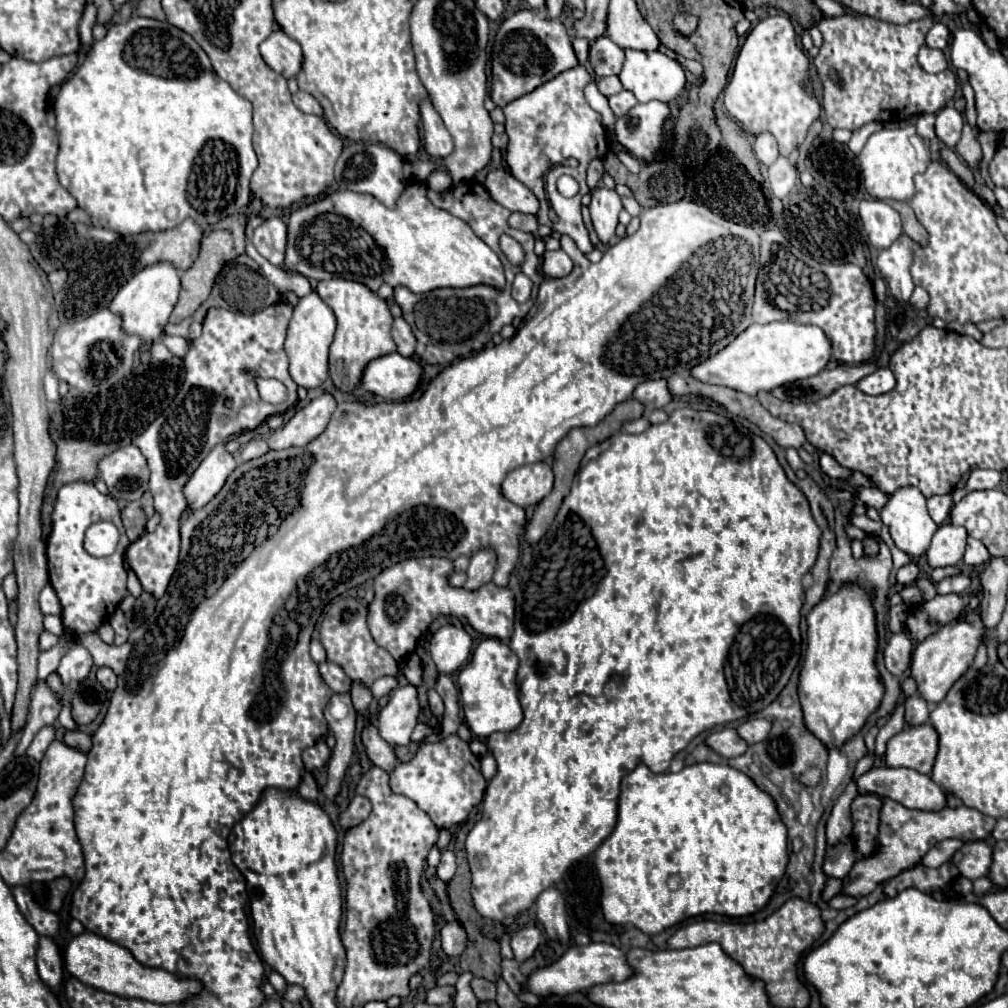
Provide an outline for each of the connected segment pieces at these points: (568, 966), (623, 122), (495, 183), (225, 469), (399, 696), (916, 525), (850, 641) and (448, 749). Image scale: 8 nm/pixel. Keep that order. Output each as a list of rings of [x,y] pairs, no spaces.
[[[589,943],[589,945],[573,945],[565,951],[565,955],[545,969],[537,969],[529,977],[529,991],[535,995],[567,995],[575,991],[587,991],[593,985],[609,983],[609,981],[625,981],[633,975],[633,967],[629,967],[625,951],[611,943]]]
[[[639,103],[627,115],[617,119],[617,141],[637,159],[649,163],[663,145],[663,127],[671,109],[667,103]]]
[[[503,169],[489,171],[485,179],[485,189],[491,195],[493,201],[499,205],[507,207],[509,211],[519,211],[527,215],[537,215],[539,213],[539,201],[537,197],[521,183],[517,181],[511,173]]]
[[[217,445],[195,469],[189,481],[183,487],[183,495],[187,499],[187,509],[197,511],[205,507],[223,487],[229,473],[237,467],[233,455],[229,455],[223,445]]]
[[[413,685],[395,689],[391,701],[379,711],[375,723],[381,739],[385,739],[389,745],[409,745],[413,727],[417,725],[417,715],[417,689]]]
[[[905,487],[905,489],[899,489],[895,495],[891,495],[887,505],[879,511],[881,521],[889,527],[889,533],[893,537],[895,545],[901,551],[905,551],[909,557],[925,555],[925,551],[929,549],[929,543],[931,543],[931,537],[937,531],[937,525],[929,517],[925,503],[927,503],[927,499],[921,495],[921,491],[917,487]]]
[[[845,585],[837,589],[833,595],[823,597],[823,601],[807,615],[807,655],[799,675],[799,701],[805,727],[809,727],[809,731],[813,731],[813,735],[817,735],[817,739],[821,739],[827,749],[837,749],[855,733],[859,733],[867,717],[879,707],[883,699],[883,681],[873,663],[875,649],[877,631],[871,593],[861,591],[861,587]]]
[[[453,733],[437,743],[421,745],[409,763],[399,763],[391,773],[391,791],[413,799],[437,829],[451,831],[483,801],[487,781],[479,769],[479,757],[471,753],[469,743]]]

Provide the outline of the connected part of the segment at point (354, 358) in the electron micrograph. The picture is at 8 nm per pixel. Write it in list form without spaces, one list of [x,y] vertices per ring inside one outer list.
[[[345,279],[321,281],[317,285],[317,293],[333,309],[337,317],[335,341],[329,349],[329,373],[333,385],[341,393],[353,393],[361,385],[361,371],[365,371],[365,363],[371,363],[373,359],[395,351],[395,343],[391,339],[393,317],[389,313],[387,303],[379,299],[377,293],[369,291],[365,285],[357,281]]]

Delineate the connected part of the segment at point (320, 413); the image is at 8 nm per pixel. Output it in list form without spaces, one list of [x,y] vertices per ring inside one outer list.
[[[329,393],[313,399],[309,405],[299,409],[293,415],[293,419],[289,423],[285,423],[283,429],[275,429],[271,433],[271,437],[267,439],[269,447],[287,449],[287,447],[305,445],[305,443],[313,441],[315,437],[319,437],[325,431],[335,407],[337,407],[337,403]]]

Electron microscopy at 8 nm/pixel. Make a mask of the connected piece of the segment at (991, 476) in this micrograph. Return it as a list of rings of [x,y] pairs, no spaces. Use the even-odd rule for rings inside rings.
[[[973,469],[969,475],[969,481],[965,485],[963,491],[959,491],[961,495],[975,491],[975,489],[995,489],[1001,483],[1001,473],[993,471],[993,469]]]

